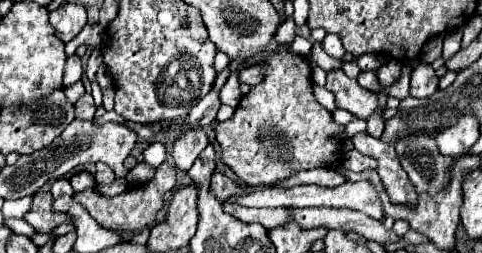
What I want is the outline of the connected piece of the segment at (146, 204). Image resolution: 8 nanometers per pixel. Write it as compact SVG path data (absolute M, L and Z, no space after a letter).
M162 163L156 169L154 179L144 183L144 185L140 185L140 187L130 187L126 193L122 193L118 197L110 197L110 199L98 195L96 189L86 189L86 191L80 193L80 203L106 229L114 229L114 231L142 231L144 227L154 225L156 213L164 205L164 195L168 191L172 191L174 185L176 185L176 169L170 167L168 163Z

